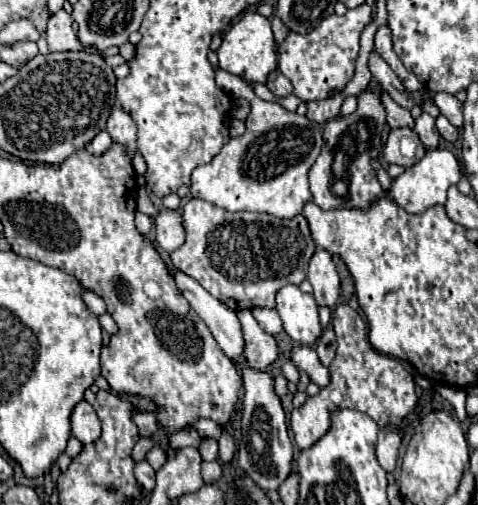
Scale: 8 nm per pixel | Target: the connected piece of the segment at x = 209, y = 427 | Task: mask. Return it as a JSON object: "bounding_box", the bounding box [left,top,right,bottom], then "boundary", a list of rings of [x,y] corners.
{"bounding_box":[193,420,221,438],"boundary":[[[199,420],[193,424],[193,428],[199,432],[201,438],[219,438],[221,426],[217,426],[213,420]]]}

